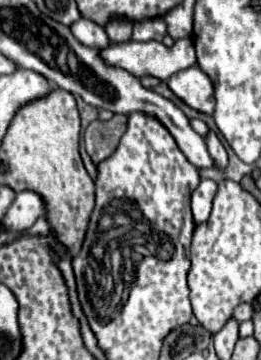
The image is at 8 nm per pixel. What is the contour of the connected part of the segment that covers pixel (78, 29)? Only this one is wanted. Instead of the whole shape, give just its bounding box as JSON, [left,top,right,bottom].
[71,19,109,49]

